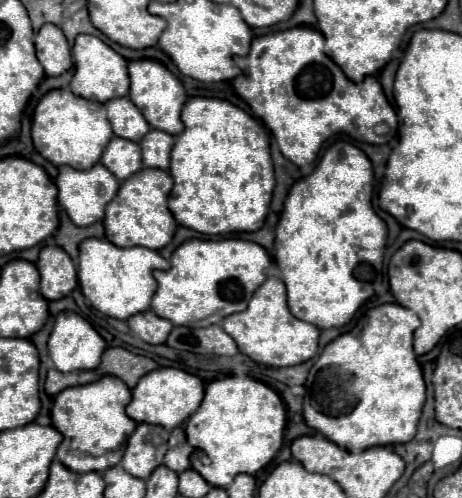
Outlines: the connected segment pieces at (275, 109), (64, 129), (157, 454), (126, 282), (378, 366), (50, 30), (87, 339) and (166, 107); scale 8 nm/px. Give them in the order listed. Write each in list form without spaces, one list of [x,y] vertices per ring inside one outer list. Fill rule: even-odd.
[[[296,26],[254,38],[250,54],[236,62],[244,74],[234,78],[234,90],[274,134],[284,158],[296,166],[310,164],[318,156],[320,146],[336,134],[348,134],[368,144],[384,144],[372,146],[388,146],[391,154],[394,148],[386,144],[388,136],[374,134],[374,126],[380,122],[390,126],[392,134],[397,132],[400,142],[396,102],[392,105],[392,98],[380,86],[380,73],[366,77],[360,84],[348,82],[340,68],[324,56],[324,36],[310,26]]]
[[[50,90],[36,106],[32,120],[34,148],[54,166],[88,170],[100,162],[100,156],[110,138],[112,138],[112,126],[108,124],[104,104],[72,96],[72,92],[68,90]]]
[[[138,424],[136,432],[128,440],[122,468],[128,474],[146,480],[164,462],[164,454],[168,452],[168,438],[170,432],[160,426]]]
[[[86,238],[78,246],[78,284],[88,302],[102,314],[118,320],[128,320],[136,312],[146,312],[156,292],[156,270],[168,270],[170,264],[148,248],[116,248],[106,238]]]
[[[382,304],[372,308],[358,320],[354,330],[332,340],[314,362],[304,384],[304,420],[310,428],[322,432],[340,448],[356,454],[372,446],[404,444],[416,434],[420,412],[424,406],[424,378],[416,354],[412,350],[414,330],[420,326],[418,316],[400,304]]]
[[[44,24],[40,32],[34,32],[34,50],[40,66],[44,68],[44,78],[60,76],[72,68],[72,54],[66,36],[54,24]]]
[[[60,312],[56,316],[48,338],[48,353],[56,370],[64,374],[94,370],[104,350],[106,342],[82,316],[74,312]]]
[[[134,60],[128,64],[128,74],[130,74],[128,98],[140,108],[140,112],[144,112],[144,118],[148,120],[148,124],[172,136],[180,134],[184,130],[184,124],[180,120],[180,110],[186,102],[186,92],[182,82],[156,60]]]

